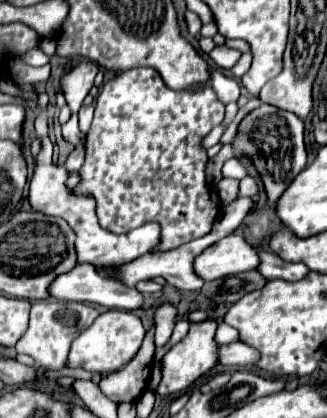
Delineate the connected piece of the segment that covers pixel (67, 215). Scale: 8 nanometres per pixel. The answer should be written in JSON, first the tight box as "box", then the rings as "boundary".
{"box":[27,137,161,267],"boundary":[[[41,137],[39,140],[42,143],[42,149],[41,153],[37,155],[37,167],[35,167],[35,173],[33,173],[31,183],[29,183],[31,187],[29,187],[27,201],[29,201],[33,211],[61,217],[69,223],[69,227],[77,235],[77,241],[75,241],[77,263],[93,263],[95,267],[99,267],[99,265],[122,265],[157,249],[157,243],[161,239],[159,223],[145,223],[145,225],[141,225],[129,233],[121,233],[121,235],[115,235],[115,233],[101,229],[101,225],[97,221],[97,213],[95,213],[93,195],[75,195],[75,191],[65,185],[69,173],[63,171],[63,167],[53,165],[53,143],[49,137]]]}

